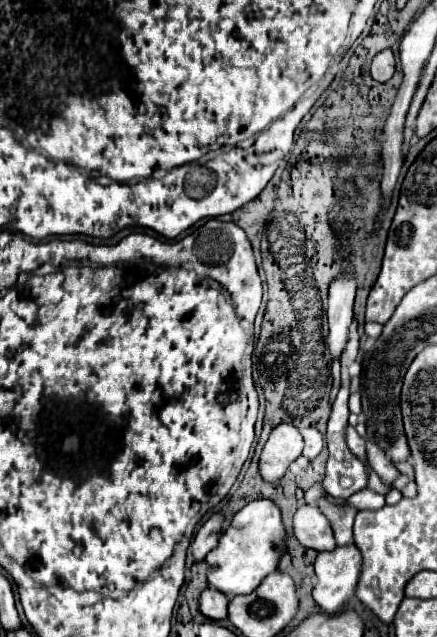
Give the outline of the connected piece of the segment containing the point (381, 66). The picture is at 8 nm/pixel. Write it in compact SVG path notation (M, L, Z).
M391 49L381 51L381 53L373 59L373 63L371 63L371 77L373 77L375 81L379 81L379 83L389 81L391 75L395 73L395 63L397 63L397 61L395 61L395 55L393 55Z

